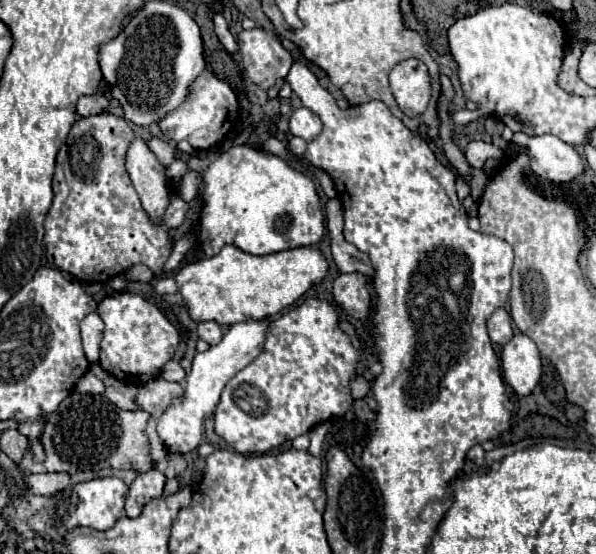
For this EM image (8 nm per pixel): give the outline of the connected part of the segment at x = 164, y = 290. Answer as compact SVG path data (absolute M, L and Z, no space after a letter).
M162 277L154 282L154 291L158 295L173 294L178 292L174 277Z

